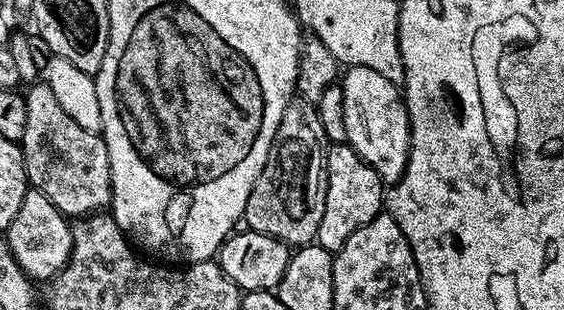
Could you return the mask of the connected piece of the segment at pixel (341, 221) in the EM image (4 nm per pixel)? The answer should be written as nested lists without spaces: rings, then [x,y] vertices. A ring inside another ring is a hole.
[[[348,144],[330,145],[327,152],[327,200],[323,204],[323,220],[319,220],[316,245],[322,246],[334,256],[338,254],[353,233],[359,232],[359,228],[363,228],[363,224],[371,224],[371,220],[375,220],[375,216],[382,213],[386,198],[386,187],[383,185],[381,177],[375,172],[375,168],[371,168]]]

